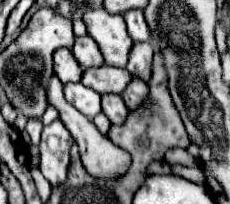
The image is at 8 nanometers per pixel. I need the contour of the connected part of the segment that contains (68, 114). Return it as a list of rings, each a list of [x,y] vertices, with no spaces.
[[[55,75],[51,77],[51,81],[47,85],[47,101],[49,101],[49,105],[53,105],[58,110],[59,119],[71,131],[71,135],[75,137],[75,141],[79,145],[79,151],[81,151],[81,161],[83,161],[85,169],[93,177],[115,179],[115,177],[121,177],[127,171],[127,167],[131,165],[131,155],[127,151],[123,151],[121,147],[113,145],[111,139],[107,139],[107,135],[99,133],[99,129],[96,128],[92,120],[80,113],[65,100],[65,97],[63,97],[63,83]]]

